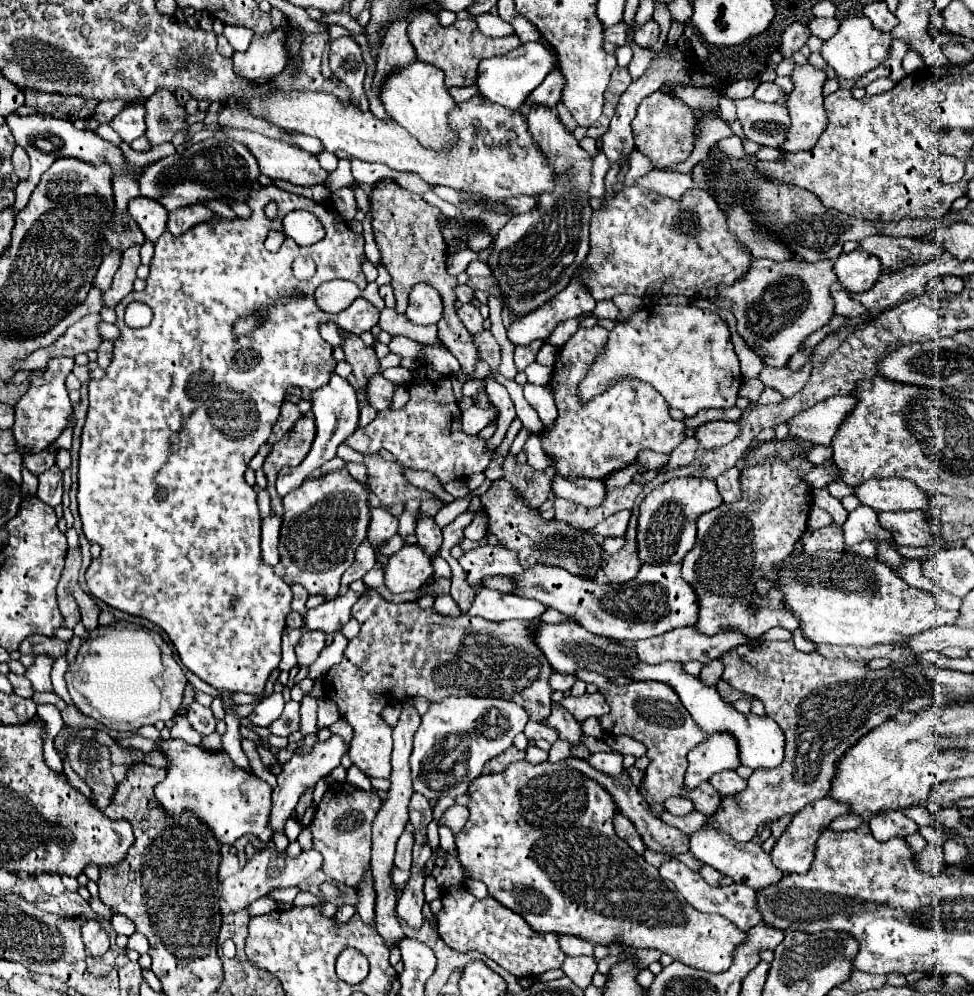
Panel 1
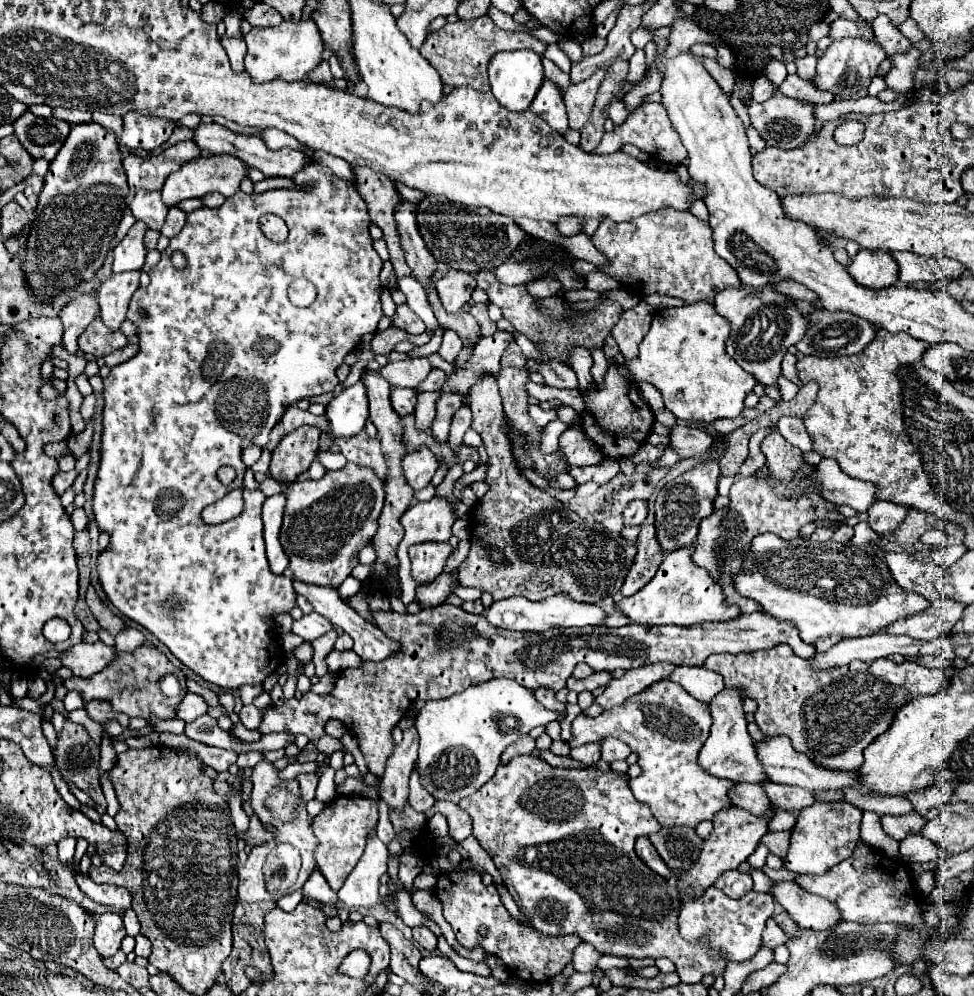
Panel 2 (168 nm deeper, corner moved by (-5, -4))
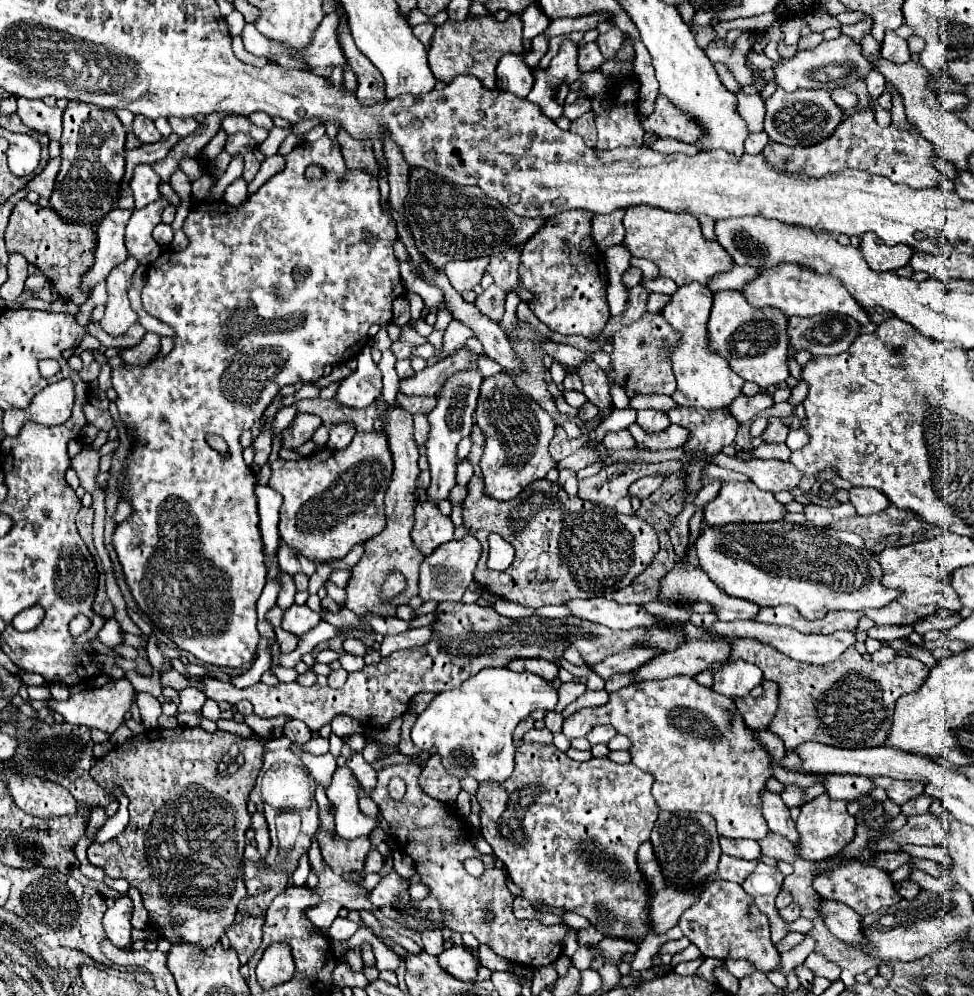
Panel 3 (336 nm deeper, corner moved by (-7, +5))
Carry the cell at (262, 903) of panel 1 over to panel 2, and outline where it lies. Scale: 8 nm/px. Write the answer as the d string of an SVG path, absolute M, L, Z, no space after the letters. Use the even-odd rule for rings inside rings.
M296 890L296 892L288 894L288 896L282 896L282 898L276 902L276 906L278 906L280 910L284 910L284 912L292 912L300 902L302 902L302 892Z

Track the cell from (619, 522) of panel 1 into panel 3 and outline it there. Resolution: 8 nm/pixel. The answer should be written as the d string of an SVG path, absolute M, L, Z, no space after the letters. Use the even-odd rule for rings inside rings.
M648 475L648 477L642 477L636 483L632 483L632 487L630 487L628 493L634 495L634 497L638 497L638 499L646 499L652 491L656 491L662 485L662 481L664 481L664 475Z

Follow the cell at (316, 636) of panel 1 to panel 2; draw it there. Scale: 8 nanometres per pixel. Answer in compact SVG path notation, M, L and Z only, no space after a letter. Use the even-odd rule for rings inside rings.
M304 642L302 646L298 646L298 648L294 650L294 656L296 656L300 662L304 662L304 664L312 662L312 656L314 656L314 648L312 648L312 644L310 644L310 642Z

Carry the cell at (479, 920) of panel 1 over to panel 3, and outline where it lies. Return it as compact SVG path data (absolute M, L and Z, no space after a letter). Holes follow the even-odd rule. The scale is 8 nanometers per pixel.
M398 763L388 765L378 771L376 787L370 797L380 807L386 823L390 825L392 837L396 845L412 857L416 873L420 881L430 889L428 897L422 901L410 901L408 905L394 903L392 907L400 913L410 913L418 919L418 915L426 921L440 923L452 931L474 933L480 943L486 943L496 955L504 957L510 963L526 965L532 969L554 963L562 955L562 939L566 935L564 925L542 925L538 919L516 919L512 913L514 895L506 885L506 871L494 867L494 857L482 855L472 845L472 827L466 817L448 809L446 803L432 799L418 785L420 767L414 763ZM392 777L402 777L406 781L406 793L400 801L394 801L388 795L388 781ZM468 857L478 857L484 861L486 871L480 879L472 877L464 869L464 861Z

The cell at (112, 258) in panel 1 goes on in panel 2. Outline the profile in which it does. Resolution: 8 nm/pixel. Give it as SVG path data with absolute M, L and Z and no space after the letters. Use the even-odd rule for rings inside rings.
M136 222L126 234L126 238L114 246L112 250L114 254L112 272L114 274L128 272L128 270L140 270L144 266L144 260L146 260L146 248L142 244L144 232L146 232L146 224Z

